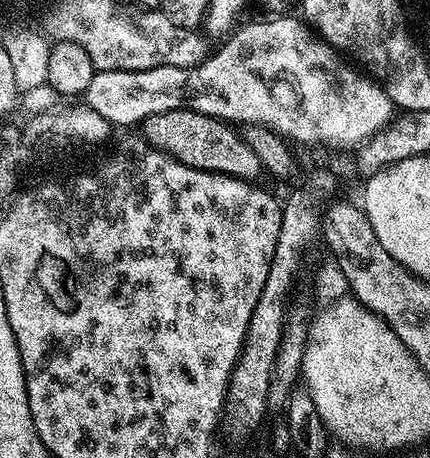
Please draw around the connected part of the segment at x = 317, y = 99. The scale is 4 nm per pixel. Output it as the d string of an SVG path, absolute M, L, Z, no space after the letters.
M268 16L265 22L248 22L245 26L243 23L220 44L225 46L218 47L213 54L211 51L197 66L156 67L148 71L98 70L90 80L90 88L82 95L82 102L91 113L102 116L113 127L143 124L150 116L158 116L158 112L189 110L229 124L244 122L245 127L261 126L292 144L301 142L304 146L352 151L364 146L393 121L392 101L380 85L349 65L299 17L284 17L288 16Z

